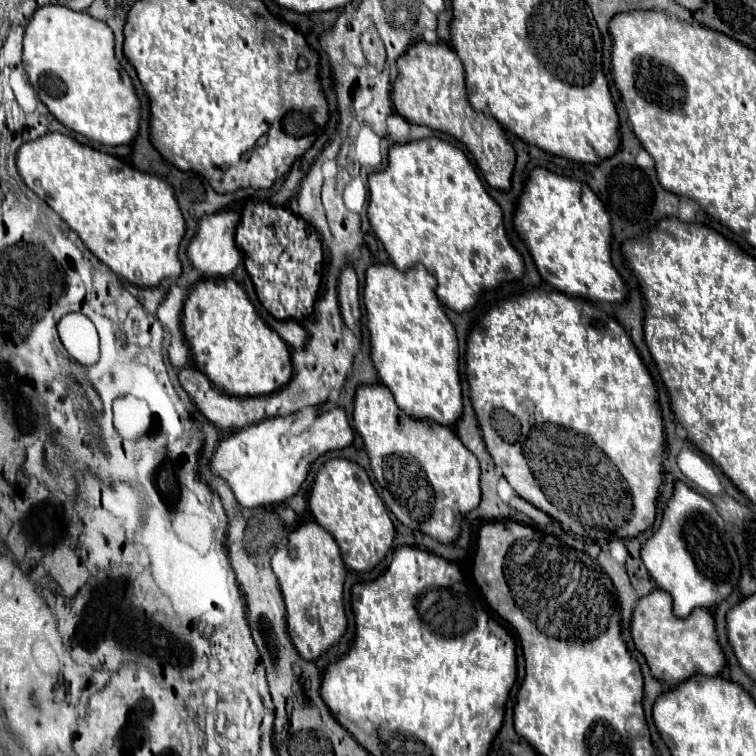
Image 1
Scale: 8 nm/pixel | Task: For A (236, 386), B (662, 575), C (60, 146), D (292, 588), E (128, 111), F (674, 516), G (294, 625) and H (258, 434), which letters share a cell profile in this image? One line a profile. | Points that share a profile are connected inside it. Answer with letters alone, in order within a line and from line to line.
A
B F
C
D G
E
H

